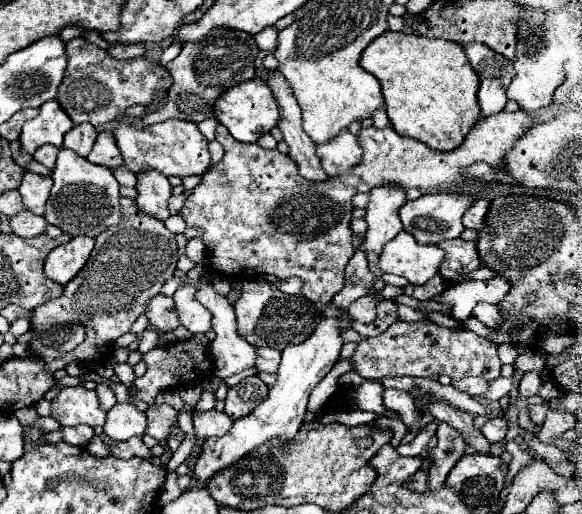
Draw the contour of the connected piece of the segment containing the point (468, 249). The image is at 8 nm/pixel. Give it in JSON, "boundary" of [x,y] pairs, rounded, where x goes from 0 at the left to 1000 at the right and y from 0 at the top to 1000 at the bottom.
{"boundary":[[[780,463],[780,467],[759,467],[753,479],[766,490],[756,518],[763,521],[763,541],[770,549],[797,549],[801,545],[797,537],[804,529],[814,529],[828,518],[814,471]]]}

